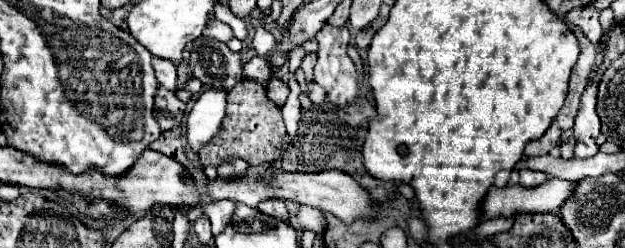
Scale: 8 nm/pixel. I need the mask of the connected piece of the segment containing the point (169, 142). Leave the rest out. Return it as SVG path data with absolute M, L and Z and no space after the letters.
M174 128L174 130L168 130L168 132L162 132L162 136L150 144L152 150L164 154L164 156L170 156L174 160L178 160L180 164L188 166L190 170L196 168L188 156L186 156L186 146L184 146L184 138L182 138L182 130L180 128Z

